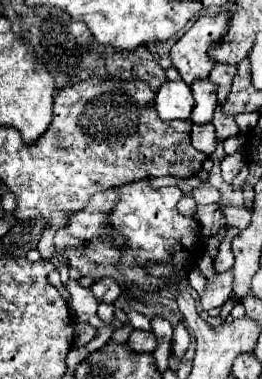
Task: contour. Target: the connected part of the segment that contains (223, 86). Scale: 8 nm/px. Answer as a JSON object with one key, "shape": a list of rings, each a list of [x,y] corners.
{"shape":[[[214,64],[208,80],[212,84],[218,86],[218,102],[222,104],[230,92],[230,86],[232,86],[232,78],[236,74],[236,66],[226,66],[226,64]]]}

